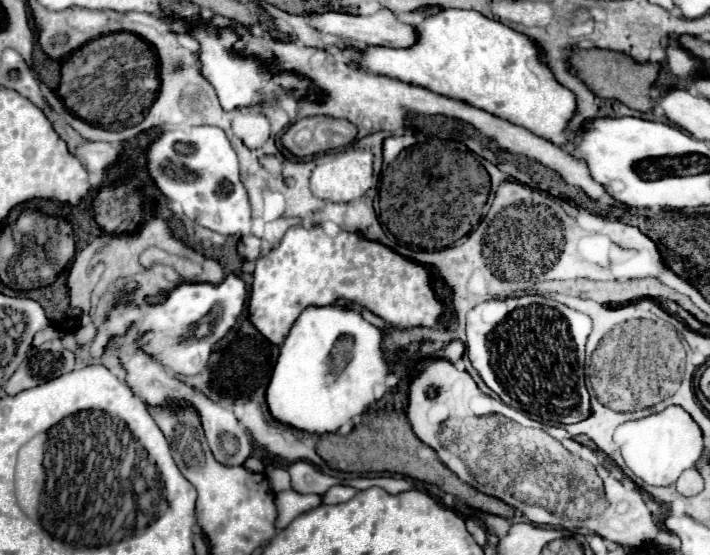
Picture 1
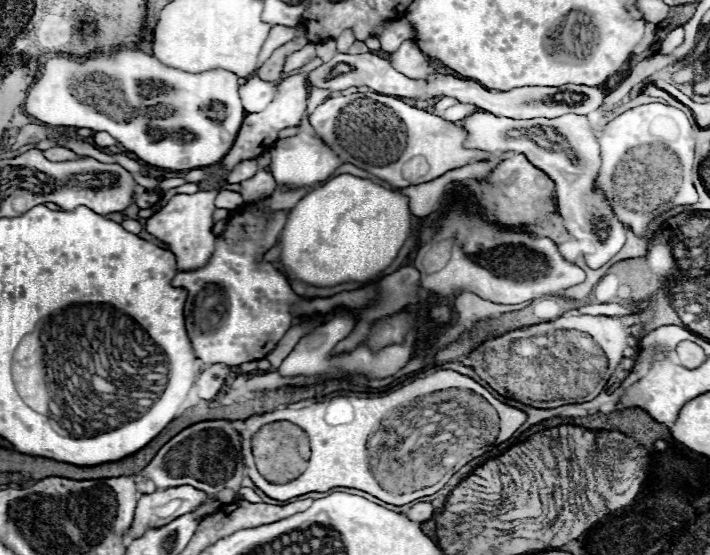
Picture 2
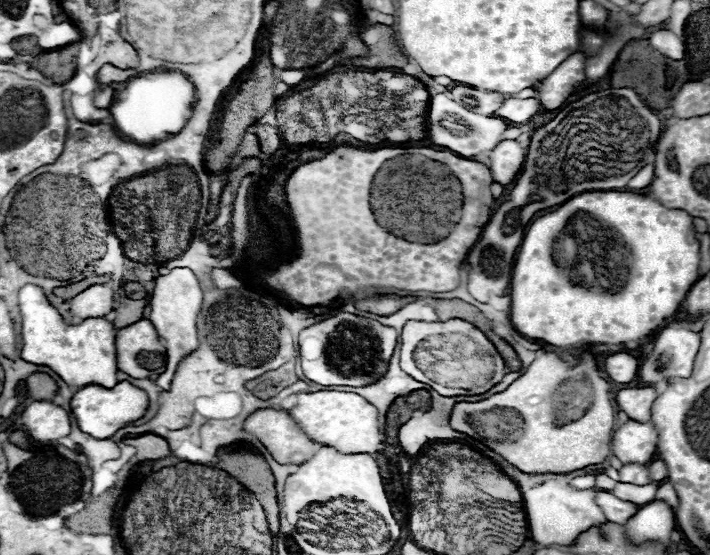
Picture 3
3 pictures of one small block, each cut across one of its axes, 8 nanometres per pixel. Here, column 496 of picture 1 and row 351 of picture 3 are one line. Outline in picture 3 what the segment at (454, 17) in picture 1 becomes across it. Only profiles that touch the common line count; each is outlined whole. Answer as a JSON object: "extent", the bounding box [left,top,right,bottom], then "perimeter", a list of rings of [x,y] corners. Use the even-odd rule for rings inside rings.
{"extent":[18,284,118,388],"perimeter":[[[26,284],[18,292],[22,314],[22,360],[52,368],[68,384],[100,384],[112,388],[118,384],[116,372],[116,328],[106,318],[88,318],[82,324],[66,324],[58,310],[48,302],[44,290],[36,284]]]}

